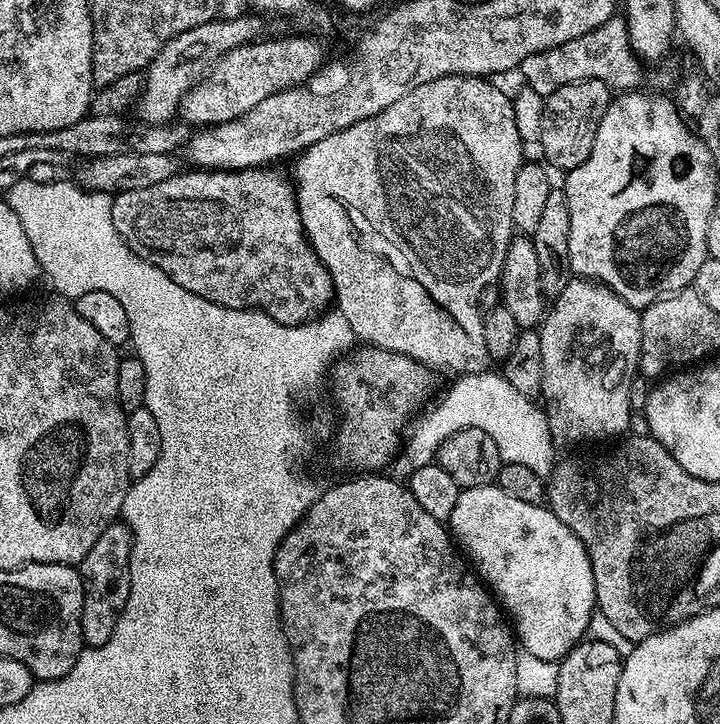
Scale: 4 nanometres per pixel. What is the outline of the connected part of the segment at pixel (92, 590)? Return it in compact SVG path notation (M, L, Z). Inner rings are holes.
M114 522L102 530L102 538L90 546L90 554L78 565L84 580L84 605L82 606L82 634L88 648L102 646L114 634L122 610L126 610L126 598L130 598L130 554L132 532L123 522Z

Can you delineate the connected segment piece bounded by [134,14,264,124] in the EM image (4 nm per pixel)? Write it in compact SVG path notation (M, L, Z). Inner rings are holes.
M243 14L233 19L217 18L210 23L203 23L193 30L178 34L170 42L162 46L162 50L155 56L146 69L144 76L144 90L140 99L134 105L139 119L145 124L166 124L173 119L174 113L179 109L180 98L183 96L184 88L184 66L187 61L194 60L206 54L210 56L223 57L231 49L241 48L248 43L261 39L264 24L261 17L256 14Z

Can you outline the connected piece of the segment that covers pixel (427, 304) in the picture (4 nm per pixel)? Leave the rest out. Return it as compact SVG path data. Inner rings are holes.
M443 76L410 90L404 98L399 98L398 102L387 106L380 113L374 114L373 117L360 120L348 129L339 130L338 133L331 134L320 142L314 142L313 145L295 157L294 191L296 200L312 200L312 192L336 192L336 196L340 196L340 200L348 200L348 204L352 204L352 208L360 208L360 212L364 212L364 216L368 216L368 220L372 220L372 224L376 224L376 228L380 228L380 232L384 232L384 236L392 236L392 240L396 240L396 244L400 244L400 248L404 248L404 252L408 252L408 256L412 256L412 268L416 268L416 276L420 276L420 280L424 280L424 284L422 282L412 284L410 280L406 280L406 288L400 280L400 286L398 286L398 276L396 278L388 276L392 272L386 272L388 270L388 268L384 268L386 264L376 262L376 258L370 258L368 254L360 256L360 248L356 246L356 242L352 242L348 222L344 220L346 216L336 200L318 198L318 204L314 204L314 206L312 204L310 206L296 204L300 211L300 221L308 243L312 245L312 249L316 251L318 258L324 263L328 273L332 275L334 300L338 305L338 311L344 315L346 322L350 322L350 330L356 336L357 341L373 348L390 350L394 354L406 354L406 358L414 358L437 373L468 374L482 372L489 367L486 342L482 338L484 317L479 310L478 298L483 289L488 285L495 285L499 281L500 271L506 262L506 252L514 235L512 227L514 181L518 178L518 170L525 159L524 151L526 151L526 145L519 138L518 125L512 106L513 97L509 93L504 93L491 79L483 76Z

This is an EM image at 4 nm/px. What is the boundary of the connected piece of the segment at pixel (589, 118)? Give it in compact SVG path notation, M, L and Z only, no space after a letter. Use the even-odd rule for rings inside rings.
M583 80L562 86L554 90L554 94L543 99L542 134L538 145L539 151L544 151L543 159L553 169L556 167L567 170L582 166L582 162L590 158L590 150L594 146L594 134L598 134L598 126L614 99L613 89L601 80Z

